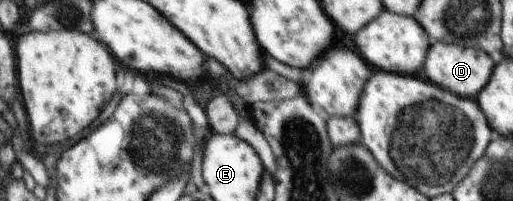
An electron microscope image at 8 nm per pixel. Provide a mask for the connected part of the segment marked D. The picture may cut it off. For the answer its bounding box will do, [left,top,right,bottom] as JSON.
[420,42,496,99]

